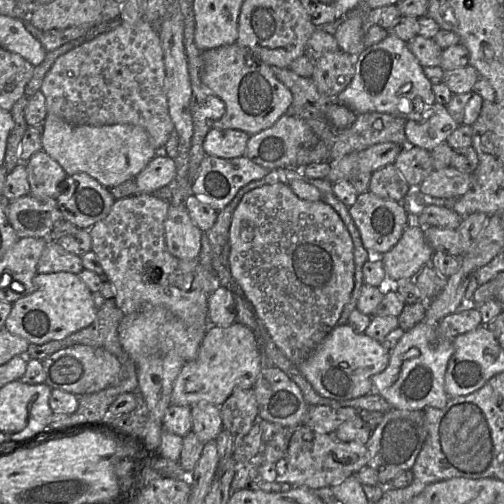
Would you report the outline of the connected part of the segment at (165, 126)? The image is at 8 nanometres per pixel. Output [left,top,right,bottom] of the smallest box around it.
[40,22,174,149]

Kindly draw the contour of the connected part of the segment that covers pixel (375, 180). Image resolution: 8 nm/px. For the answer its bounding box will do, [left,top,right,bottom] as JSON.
[369,164,412,202]

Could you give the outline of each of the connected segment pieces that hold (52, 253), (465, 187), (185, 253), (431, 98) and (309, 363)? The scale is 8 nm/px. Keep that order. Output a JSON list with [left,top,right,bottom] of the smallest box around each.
[[37,239,82,275],[417,166,472,199],[164,203,204,261],[336,34,436,121],[298,323,390,401]]

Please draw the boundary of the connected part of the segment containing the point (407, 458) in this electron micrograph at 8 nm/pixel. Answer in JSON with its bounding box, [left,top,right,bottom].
[365,408,427,486]

